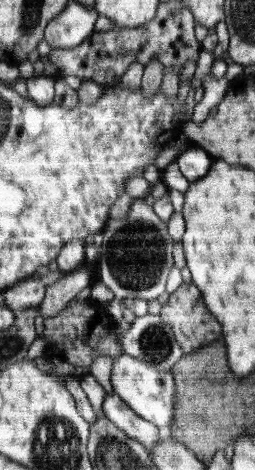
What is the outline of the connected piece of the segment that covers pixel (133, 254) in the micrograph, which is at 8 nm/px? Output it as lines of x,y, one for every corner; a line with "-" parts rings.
136,198
126,218
110,218
103,230
103,244
98,247
99,255
96,260
100,281
116,293
116,299
128,297
147,299
147,301
156,299
166,291
167,277
170,268
174,266
174,258
172,258
174,242
168,233
167,222
155,217
153,209
146,204
145,198

